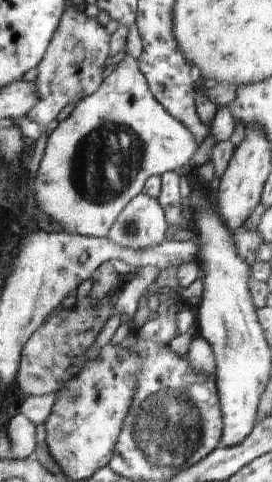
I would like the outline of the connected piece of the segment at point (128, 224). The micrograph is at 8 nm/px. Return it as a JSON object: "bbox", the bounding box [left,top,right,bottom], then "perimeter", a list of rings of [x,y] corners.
{"bbox":[109,193,168,249],"perimeter":[[[142,193],[120,215],[109,239],[128,249],[148,249],[162,245],[168,239],[166,209],[156,197]]]}

